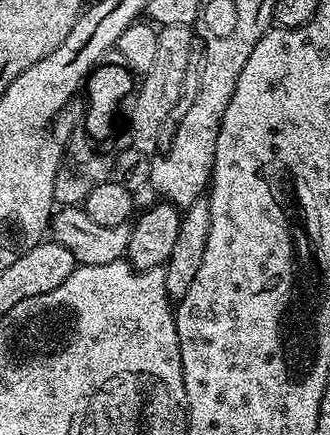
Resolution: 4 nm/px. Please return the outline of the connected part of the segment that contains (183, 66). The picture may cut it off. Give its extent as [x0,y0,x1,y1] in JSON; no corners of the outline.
[131,26,195,156]

